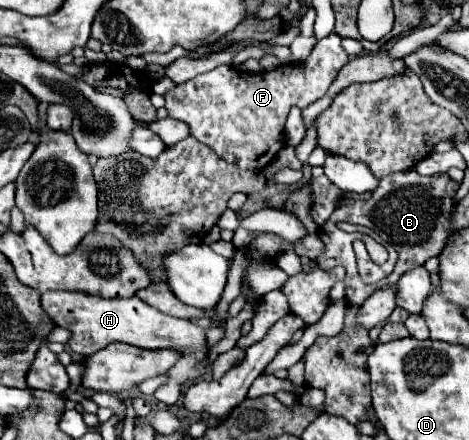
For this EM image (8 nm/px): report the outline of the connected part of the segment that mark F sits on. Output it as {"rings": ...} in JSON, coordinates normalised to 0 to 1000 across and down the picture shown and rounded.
{"rings":[[[706,73],[701,82],[684,86],[672,100],[667,118],[646,145],[603,145],[591,159],[544,164],[544,168],[531,168],[522,159],[501,159],[493,150],[463,150],[437,168],[420,168],[416,177],[382,191],[373,205],[360,205],[352,214],[352,245],[365,268],[390,273],[403,282],[412,314],[454,336],[484,368],[497,368],[518,386],[557,386],[608,332],[603,291],[608,291],[608,273],[620,241],[638,241],[646,250],[672,227],[689,223],[706,186],[719,177],[719,164],[740,145],[740,136],[744,127],[727,109],[727,82]]]}

